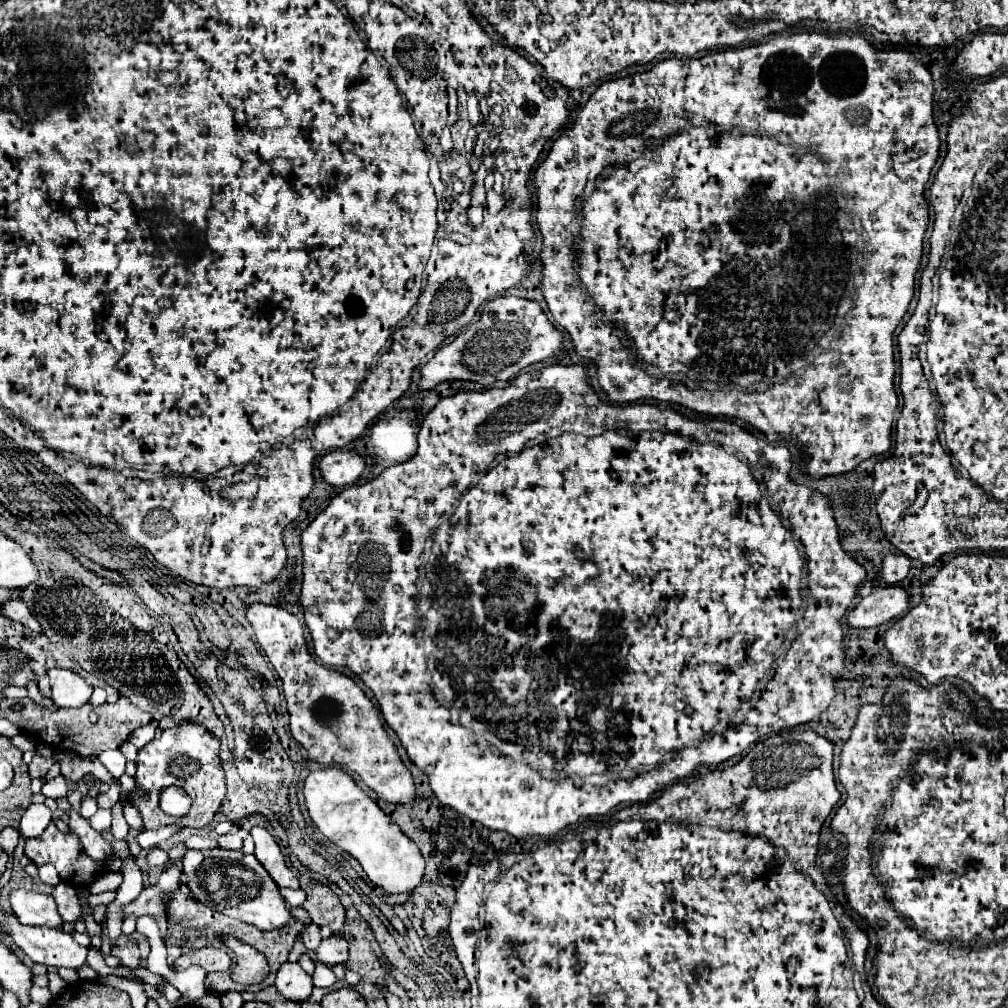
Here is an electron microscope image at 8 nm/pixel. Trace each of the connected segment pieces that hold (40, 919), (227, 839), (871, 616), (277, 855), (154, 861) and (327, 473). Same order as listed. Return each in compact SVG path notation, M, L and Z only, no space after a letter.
M11 889L9 903L13 913L23 925L41 925L41 927L59 927L61 917L51 895L39 891Z
M225 834L219 836L218 839L219 847L225 850L239 851L242 849L243 840L235 834Z
M881 587L863 597L847 615L851 629L869 629L903 617L909 611L909 595L903 587Z
M253 827L251 829L251 837L255 841L255 857L267 869L267 873L277 883L277 887L299 889L299 879L287 867L285 857L281 855L281 849L275 843L273 835L267 829L263 829L263 827Z
M155 848L149 852L147 855L147 863L151 866L165 865L169 861L167 853L160 848Z
M335 449L321 457L319 469L325 483L333 487L347 487L359 479L365 469L365 461L355 451Z

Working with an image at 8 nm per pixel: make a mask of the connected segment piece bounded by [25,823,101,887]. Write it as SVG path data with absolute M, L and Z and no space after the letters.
M53 823L39 837L27 839L25 855L37 867L43 863L55 865L59 877L73 887L93 883L101 871L101 867L83 851L79 837L75 833L59 831Z

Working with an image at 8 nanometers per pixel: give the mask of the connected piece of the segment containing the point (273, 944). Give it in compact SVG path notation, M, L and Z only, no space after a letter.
M303 905L289 907L289 911L291 911L289 923L285 927L279 927L273 931L261 931L249 923L243 923L245 929L241 927L241 935L237 939L241 939L243 943L249 943L257 951L261 951L269 961L270 972L260 984L241 985L235 983L232 990L257 992L267 986L274 985L279 965L287 961L287 955L295 943L295 937L305 929L307 923L311 923L311 917Z

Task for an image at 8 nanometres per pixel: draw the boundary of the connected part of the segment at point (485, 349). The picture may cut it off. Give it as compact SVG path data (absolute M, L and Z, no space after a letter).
M495 297L483 305L481 317L471 323L447 347L437 349L431 361L421 367L419 389L429 391L445 381L473 381L483 387L503 387L521 369L555 355L561 349L561 331L553 327L535 301L521 297Z

